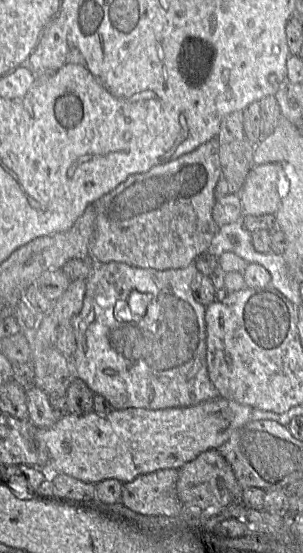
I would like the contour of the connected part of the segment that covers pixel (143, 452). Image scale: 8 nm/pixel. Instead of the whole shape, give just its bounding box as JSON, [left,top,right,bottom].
[34,397,253,484]

